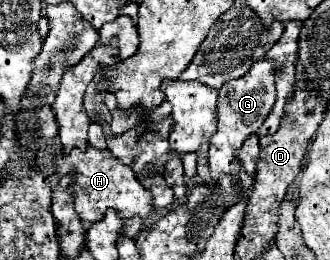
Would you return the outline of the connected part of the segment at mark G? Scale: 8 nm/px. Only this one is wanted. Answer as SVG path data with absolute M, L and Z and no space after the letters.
M259 59L255 65L251 65L251 69L243 77L235 79L235 81L227 81L227 85L223 85L219 89L219 101L217 101L219 123L217 123L215 135L209 141L209 169L215 177L219 173L231 173L233 177L237 177L239 167L233 163L235 151L243 145L247 135L259 131L259 127L263 125L263 121L267 119L267 115L271 113L271 109L275 105L277 89L275 89L273 71L275 71L273 61Z

